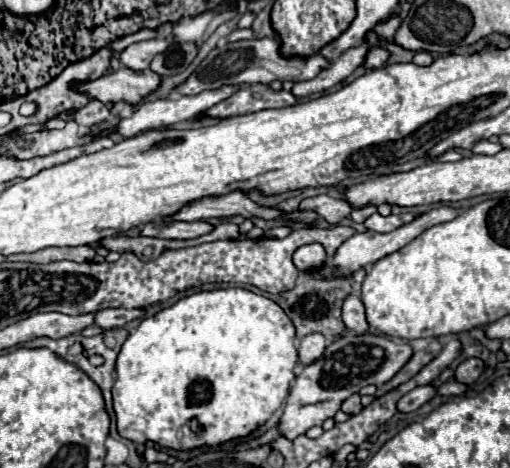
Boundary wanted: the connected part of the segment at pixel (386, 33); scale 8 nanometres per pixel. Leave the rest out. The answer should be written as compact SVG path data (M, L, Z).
M392 18L392 20L384 22L384 24L378 24L378 26L376 26L376 34L380 34L382 42L386 44L388 40L392 40L392 38L394 38L394 34L396 34L398 26L400 26L400 18Z

